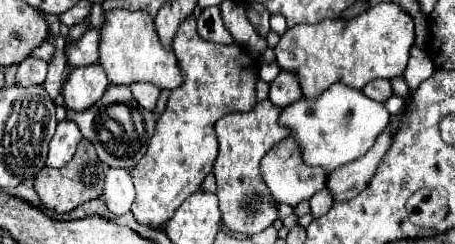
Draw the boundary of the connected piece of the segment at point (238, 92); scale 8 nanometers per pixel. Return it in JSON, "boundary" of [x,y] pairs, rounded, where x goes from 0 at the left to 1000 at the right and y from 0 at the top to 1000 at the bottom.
{"boundary":[[[415,70],[398,94],[380,160],[380,217],[402,340],[376,373],[363,463],[345,488],[323,627],[288,701],[301,783],[288,865],[305,914],[327,930],[358,930],[389,840],[424,799],[464,709],[477,643],[473,496],[499,463],[547,455],[565,430],[569,275],[534,193],[446,168],[433,143],[429,78]]]}

